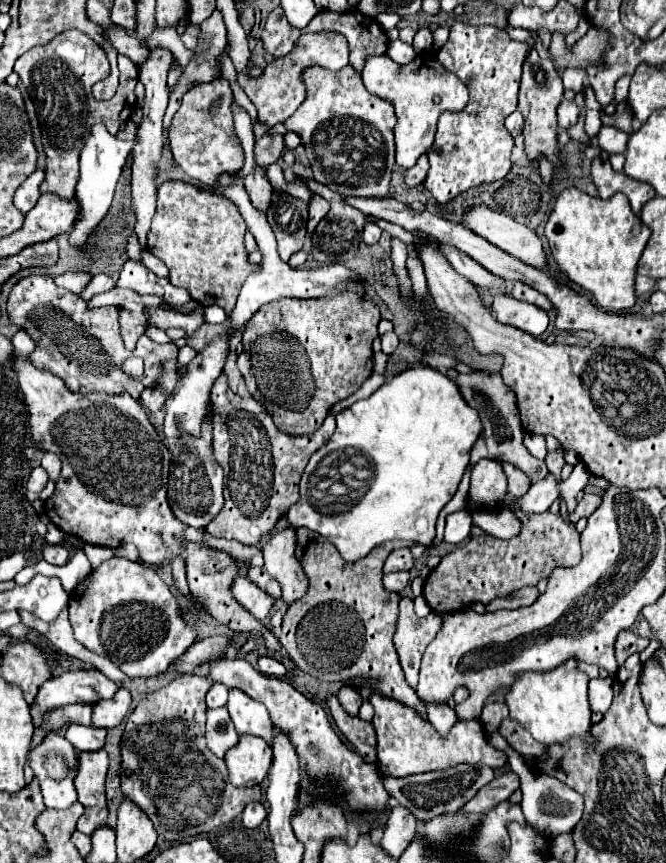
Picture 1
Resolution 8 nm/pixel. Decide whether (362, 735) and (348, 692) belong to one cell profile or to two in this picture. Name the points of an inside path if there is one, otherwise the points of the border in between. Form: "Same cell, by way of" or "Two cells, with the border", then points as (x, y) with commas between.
Two cells, with the border (336, 695), (341, 707), (349, 715), (353, 717), (358, 716)

